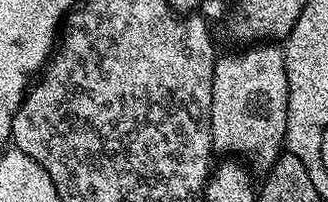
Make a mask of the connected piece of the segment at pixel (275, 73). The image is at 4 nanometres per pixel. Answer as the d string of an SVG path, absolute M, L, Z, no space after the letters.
M256 42L245 52L228 52L217 55L216 65L214 66L214 78L212 79L212 146L217 153L228 152L229 157L239 158L249 169L257 168L260 174L267 173L268 169L275 164L285 147L284 135L286 134L286 122L288 121L288 83L286 82L286 62L284 61L283 47L277 46L272 42Z

